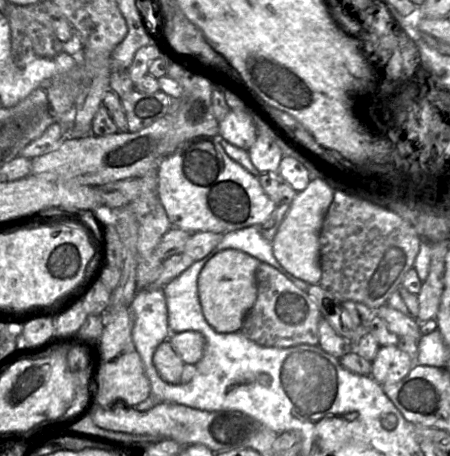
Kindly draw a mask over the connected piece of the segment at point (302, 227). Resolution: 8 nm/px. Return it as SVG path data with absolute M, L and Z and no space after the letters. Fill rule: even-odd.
M321 176L320 178L311 178L308 186L297 192L292 203L289 204L289 211L272 241L272 251L276 260L289 273L309 285L319 284L321 280L319 235L333 196L334 189L329 180Z

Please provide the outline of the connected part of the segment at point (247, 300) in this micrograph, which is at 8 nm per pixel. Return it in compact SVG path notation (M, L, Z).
M226 249L204 265L197 280L198 297L204 318L213 330L218 333L236 333L241 330L245 316L257 298L256 269L260 263L262 262L242 251Z

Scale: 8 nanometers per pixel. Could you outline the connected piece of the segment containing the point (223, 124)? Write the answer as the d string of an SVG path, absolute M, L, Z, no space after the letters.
M230 110L219 122L219 134L232 145L246 151L249 151L258 135L250 115L240 110Z

